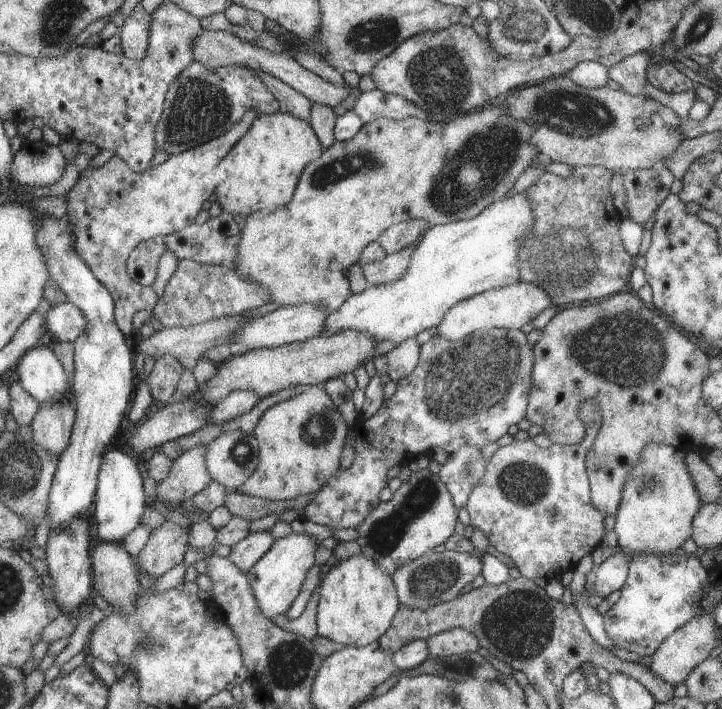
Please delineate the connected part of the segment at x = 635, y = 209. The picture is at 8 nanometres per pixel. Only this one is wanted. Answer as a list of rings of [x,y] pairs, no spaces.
[[[655,168],[651,172],[629,169],[622,172],[625,189],[627,217],[643,224],[659,203],[669,194],[669,185],[674,176],[667,168]]]

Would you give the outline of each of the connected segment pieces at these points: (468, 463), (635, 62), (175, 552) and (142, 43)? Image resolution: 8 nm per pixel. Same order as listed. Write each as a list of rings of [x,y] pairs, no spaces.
[[[468,444],[459,447],[454,453],[449,453],[445,462],[441,464],[438,475],[441,477],[442,483],[449,489],[450,495],[453,497],[454,505],[457,508],[462,508],[464,506],[471,489],[483,476],[486,464],[480,449]]]
[[[637,51],[619,60],[608,70],[608,76],[619,84],[621,91],[633,96],[645,96],[643,83],[646,80],[648,60],[646,51]]]
[[[164,520],[157,528],[154,528],[148,536],[145,546],[138,552],[139,571],[147,573],[149,576],[157,578],[169,568],[183,560],[183,553],[189,547],[189,524],[187,526],[175,524],[169,520]]]
[[[137,3],[117,33],[120,36],[122,54],[131,60],[141,60],[148,45],[150,13]]]

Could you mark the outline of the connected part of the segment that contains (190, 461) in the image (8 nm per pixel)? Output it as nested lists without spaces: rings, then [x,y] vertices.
[[[206,445],[188,448],[180,454],[170,466],[169,472],[152,496],[165,500],[167,504],[178,504],[203,490],[210,481],[206,467]]]

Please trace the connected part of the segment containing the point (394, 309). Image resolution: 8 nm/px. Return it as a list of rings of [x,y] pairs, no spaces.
[[[525,191],[515,193],[510,197],[502,197],[501,199],[494,200],[489,207],[485,208],[485,210],[481,211],[478,215],[475,215],[470,219],[451,221],[450,223],[445,223],[442,225],[433,225],[431,228],[427,229],[427,232],[425,235],[423,235],[423,238],[417,241],[415,250],[411,253],[407,268],[405,269],[405,272],[401,278],[398,278],[390,283],[367,286],[365,290],[351,294],[351,296],[349,296],[346,302],[343,303],[337,311],[330,312],[324,318],[322,332],[319,335],[329,336],[335,334],[337,331],[356,330],[361,331],[362,333],[367,333],[370,336],[370,339],[374,340],[375,344],[382,340],[389,340],[391,342],[395,342],[396,345],[403,342],[405,339],[415,337],[415,335],[418,332],[421,332],[421,330],[425,330],[425,328],[429,328],[430,326],[438,325],[441,322],[441,319],[445,316],[446,312],[460,300],[469,298],[473,295],[478,295],[483,291],[489,291],[490,289],[497,287],[504,287],[519,281],[519,273],[521,273],[520,252],[522,240],[526,239],[527,236],[530,236],[531,227],[534,227],[534,205],[530,203]]]

